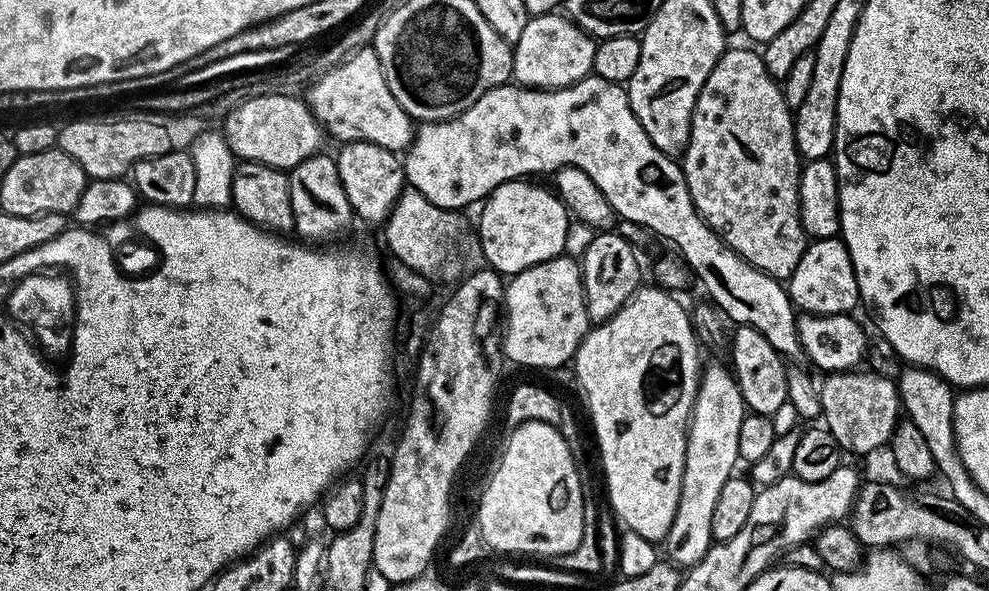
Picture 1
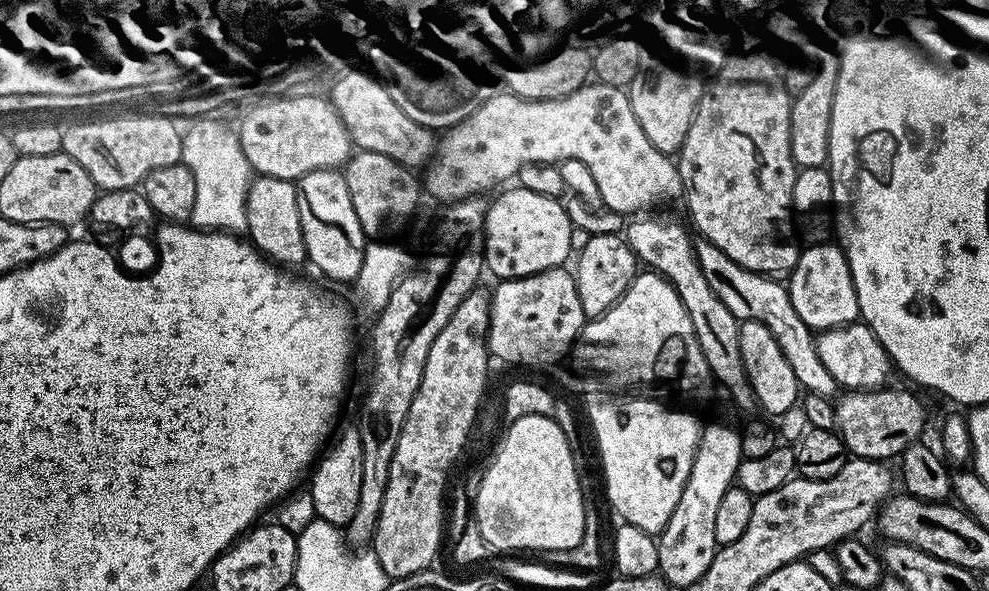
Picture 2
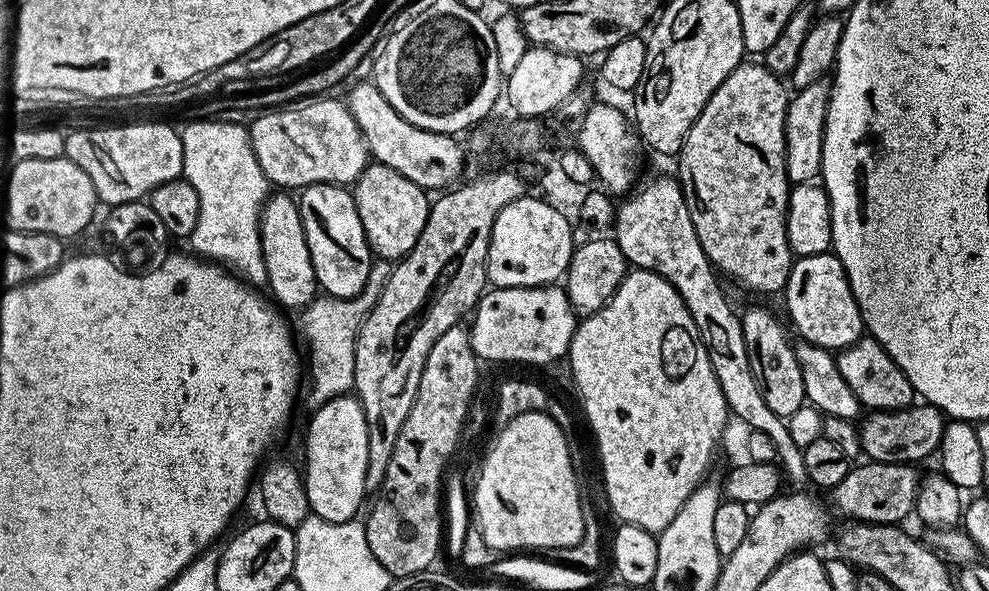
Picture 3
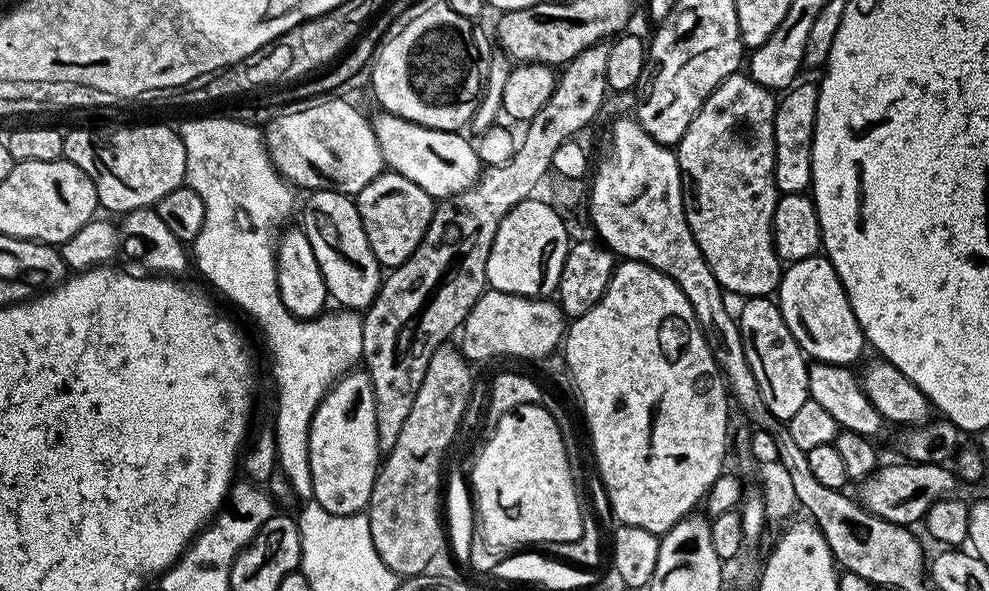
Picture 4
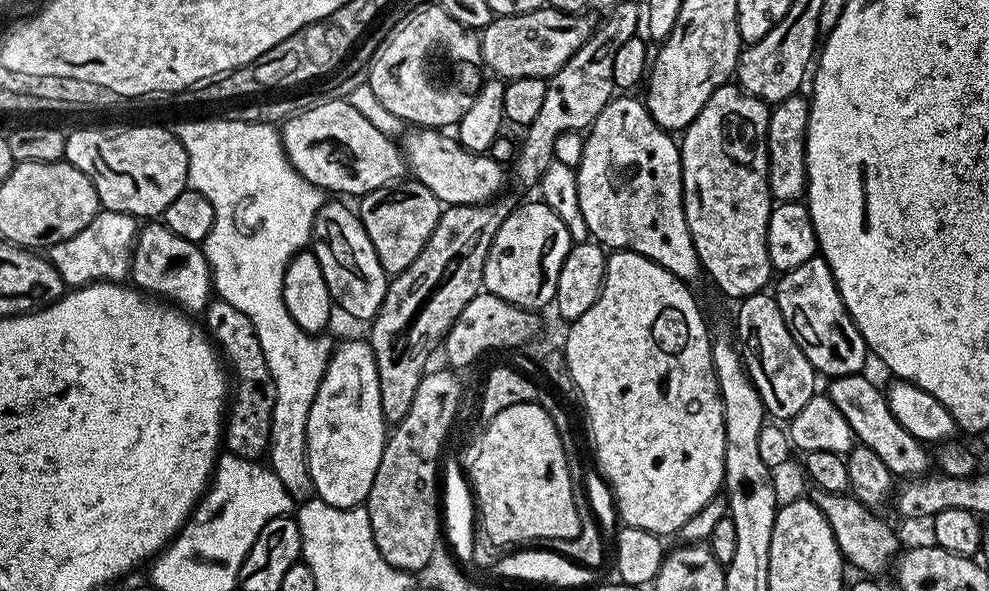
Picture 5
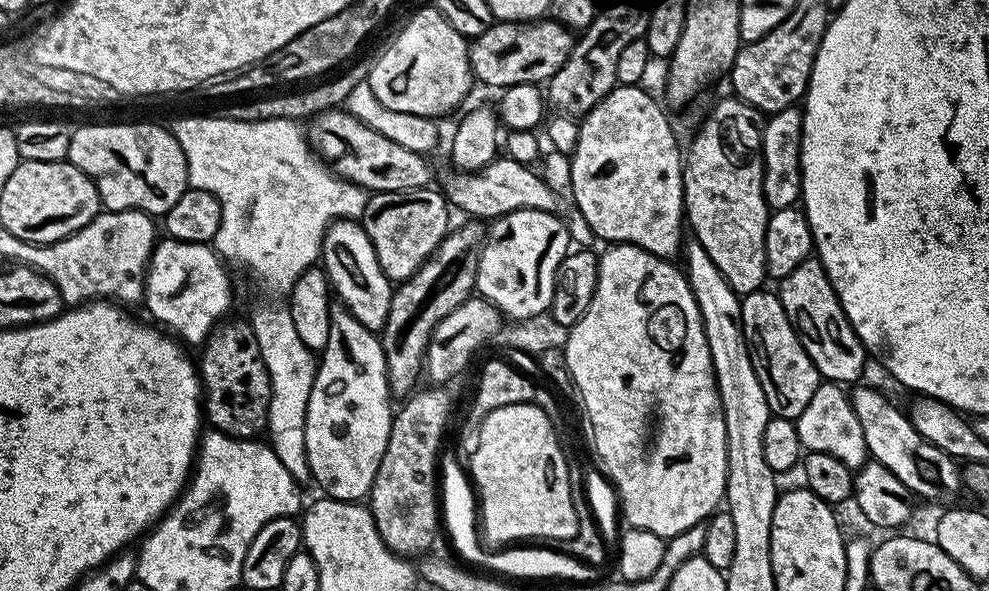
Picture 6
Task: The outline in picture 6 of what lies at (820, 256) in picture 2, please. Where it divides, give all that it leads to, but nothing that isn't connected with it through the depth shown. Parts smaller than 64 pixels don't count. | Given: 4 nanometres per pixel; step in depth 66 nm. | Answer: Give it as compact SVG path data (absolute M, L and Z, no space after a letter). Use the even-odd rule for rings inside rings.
M809 257L793 274L779 281L778 295L821 379L842 386L857 383L857 379L863 377L868 355L856 331L845 318L841 302L819 259Z

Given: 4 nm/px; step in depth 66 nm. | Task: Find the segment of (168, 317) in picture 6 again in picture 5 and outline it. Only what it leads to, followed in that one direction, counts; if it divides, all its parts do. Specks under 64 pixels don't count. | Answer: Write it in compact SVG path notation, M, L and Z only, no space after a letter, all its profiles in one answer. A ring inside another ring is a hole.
M148 222L136 233L136 246L132 250L130 280L139 291L163 298L175 307L189 313L203 313L213 299L212 272L200 244L178 238L163 222Z

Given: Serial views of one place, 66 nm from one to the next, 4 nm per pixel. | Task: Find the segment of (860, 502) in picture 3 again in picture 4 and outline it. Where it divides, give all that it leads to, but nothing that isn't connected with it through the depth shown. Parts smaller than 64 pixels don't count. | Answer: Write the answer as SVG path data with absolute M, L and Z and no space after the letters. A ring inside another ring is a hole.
M903 463L877 467L872 475L864 477L859 485L861 488L858 496L864 507L875 516L895 524L916 526L916 523L919 525L925 519L934 501L959 493L962 484L951 467L942 464Z

